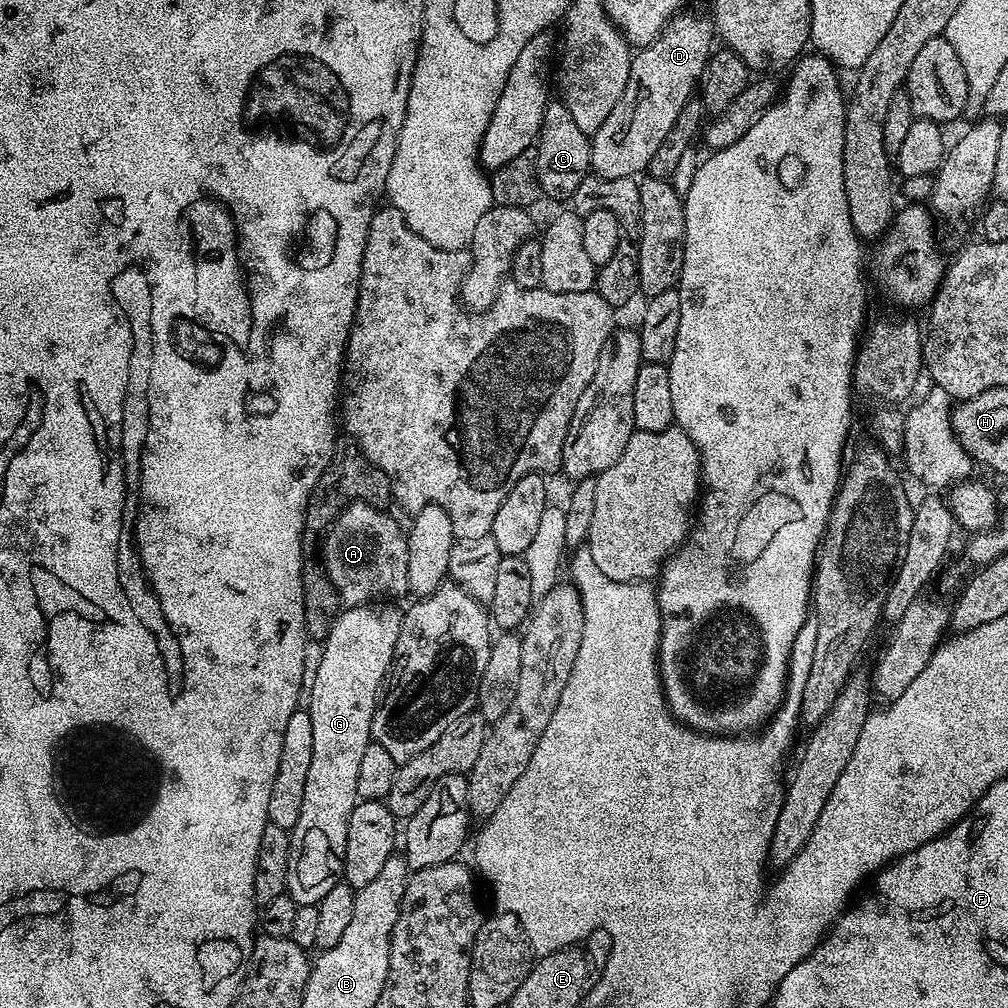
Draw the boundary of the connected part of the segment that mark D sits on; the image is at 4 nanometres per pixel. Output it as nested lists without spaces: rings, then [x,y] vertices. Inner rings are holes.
[[[681,10],[672,18],[671,24],[661,32],[658,39],[650,42],[644,48],[639,49],[632,57],[632,65],[630,66],[630,78],[626,82],[626,90],[622,94],[622,98],[618,102],[618,106],[614,106],[614,111],[610,113],[610,118],[606,118],[606,122],[602,122],[602,126],[594,135],[591,136],[592,141],[592,166],[591,171],[602,178],[626,178],[627,176],[639,177],[641,173],[647,169],[650,158],[657,153],[658,146],[666,139],[666,134],[669,133],[671,126],[677,121],[678,114],[681,113],[682,108],[688,104],[688,101],[693,99],[695,90],[701,83],[704,69],[708,67],[708,57],[714,51],[714,25],[707,15],[699,16],[696,12],[688,12],[689,10]]]

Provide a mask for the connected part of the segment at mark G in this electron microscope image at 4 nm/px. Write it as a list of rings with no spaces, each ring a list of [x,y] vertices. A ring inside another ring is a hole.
[[[373,602],[371,604],[360,604],[356,608],[345,607],[340,615],[336,617],[334,626],[330,630],[328,637],[322,641],[320,649],[320,661],[318,662],[318,672],[315,675],[312,693],[306,705],[306,711],[310,714],[310,722],[314,722],[314,755],[310,762],[310,775],[306,777],[306,798],[302,798],[302,814],[298,822],[290,830],[292,845],[290,846],[290,862],[288,863],[288,887],[287,895],[292,897],[297,906],[302,904],[320,903],[322,898],[326,898],[326,893],[334,890],[334,886],[341,883],[344,875],[344,859],[346,858],[346,830],[350,822],[350,814],[358,802],[356,787],[358,786],[358,765],[362,762],[362,753],[372,740],[372,715],[376,713],[378,697],[382,692],[382,685],[385,683],[392,661],[396,659],[396,643],[398,634],[402,626],[401,609],[396,609],[392,602]]]

